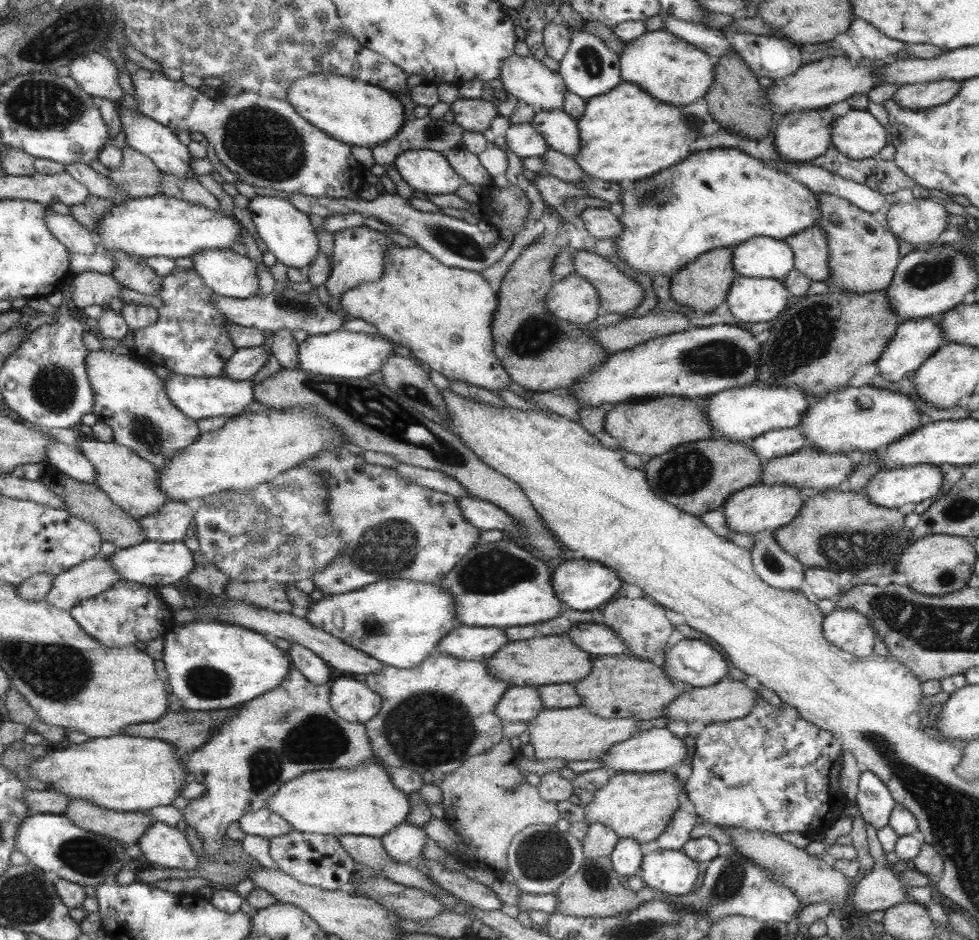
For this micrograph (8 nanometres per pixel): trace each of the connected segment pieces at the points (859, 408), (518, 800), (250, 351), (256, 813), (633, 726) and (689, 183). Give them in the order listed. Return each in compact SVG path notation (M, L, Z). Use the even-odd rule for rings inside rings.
M845 386L841 392L831 392L810 403L796 428L804 435L807 448L847 456L847 452L871 452L897 443L925 421L928 420L916 410L915 402L905 394L887 388Z
M502 738L495 747L461 762L456 771L441 778L443 819L461 837L463 848L457 860L469 868L487 870L496 878L507 871L506 852L511 839L526 826L554 825L559 820L554 802L541 799L539 788L527 784L513 760L507 760L507 742Z
M261 346L239 347L224 364L220 376L231 380L251 381L253 375L267 363L267 352Z
M267 807L247 812L237 819L238 827L246 834L271 838L271 836L283 836L287 832L293 832L293 827L281 819L276 812L271 812Z
M579 705L571 708L543 709L535 719L525 722L529 731L528 744L533 747L534 758L562 758L566 761L595 760L601 758L613 744L632 737L639 728L638 721L631 718L604 719L595 716Z
M709 148L702 151L689 152L689 156L683 162L673 164L671 168L663 168L661 172L652 174L641 180L635 180L622 185L621 199L619 200L622 208L622 214L619 215L621 223L621 234L613 239L616 245L616 254L619 260L626 262L633 270L646 274L646 276L668 275L671 271L680 270L687 263L692 263L697 255L703 255L704 252L712 251L716 248L736 247L745 240L755 238L756 236L768 236L772 239L784 240L789 236L795 235L797 232L805 231L807 228L816 224L817 218L820 216L819 202L816 194L801 183L795 181L787 173L777 171L772 166L765 164L759 159L755 159L739 149L735 148Z

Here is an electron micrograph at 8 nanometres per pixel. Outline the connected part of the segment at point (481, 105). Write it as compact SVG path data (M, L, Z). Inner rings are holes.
M460 97L449 104L449 109L453 112L457 125L463 127L463 130L471 132L482 133L485 128L491 126L492 120L498 115L496 105L481 98Z

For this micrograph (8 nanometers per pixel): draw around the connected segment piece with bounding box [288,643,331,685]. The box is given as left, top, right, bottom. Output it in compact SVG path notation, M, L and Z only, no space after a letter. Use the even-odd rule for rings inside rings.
M290 643L288 652L291 656L291 666L300 669L300 673L308 682L314 685L330 683L328 664L311 650L297 643Z

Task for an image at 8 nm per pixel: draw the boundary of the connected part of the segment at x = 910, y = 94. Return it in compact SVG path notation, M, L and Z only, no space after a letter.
M937 80L931 83L899 85L891 99L911 111L948 103L961 88L960 81Z

